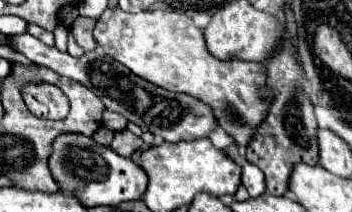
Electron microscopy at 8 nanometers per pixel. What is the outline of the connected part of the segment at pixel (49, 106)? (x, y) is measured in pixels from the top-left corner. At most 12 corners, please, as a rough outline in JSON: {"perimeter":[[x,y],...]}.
{"perimeter":[[28,85],[28,109],[46,119],[64,119],[68,99],[58,87]]}

